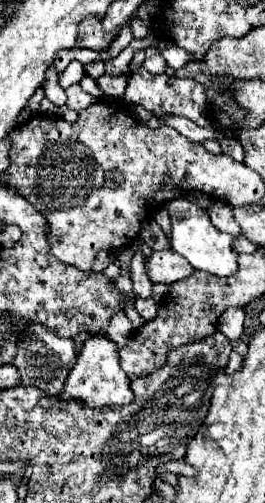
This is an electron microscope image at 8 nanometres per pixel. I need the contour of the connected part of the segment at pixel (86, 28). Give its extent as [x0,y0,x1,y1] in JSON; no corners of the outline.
[78,18,114,52]

